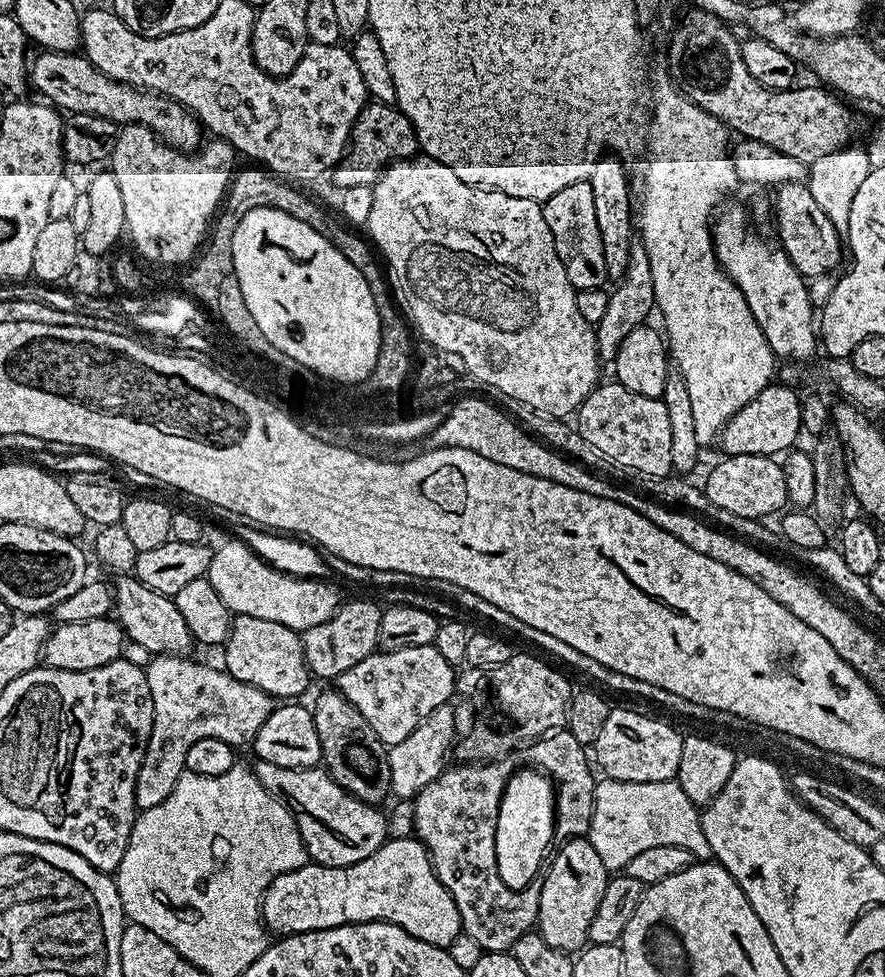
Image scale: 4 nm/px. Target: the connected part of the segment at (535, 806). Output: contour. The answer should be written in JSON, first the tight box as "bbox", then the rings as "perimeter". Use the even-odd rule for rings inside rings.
{"bbox":[497,767,556,890],"perimeter":[[[521,767],[505,786],[497,818],[497,870],[506,886],[519,890],[541,875],[546,864],[544,851],[554,840],[552,826],[555,822],[556,793],[552,780],[535,767]]]}

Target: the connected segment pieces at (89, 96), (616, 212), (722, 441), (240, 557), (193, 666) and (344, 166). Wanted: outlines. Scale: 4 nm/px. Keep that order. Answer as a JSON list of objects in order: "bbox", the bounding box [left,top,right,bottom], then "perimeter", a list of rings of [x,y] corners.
[{"bbox":[30,50,202,154],"perimeter":[[[40,50],[31,57],[30,60],[30,84],[33,89],[37,88],[41,92],[43,99],[49,105],[71,114],[94,114],[107,120],[113,120],[116,125],[141,124],[143,128],[148,128],[152,133],[171,148],[176,148],[180,152],[189,154],[195,153],[201,147],[200,132],[202,125],[193,112],[183,108],[177,100],[171,100],[160,92],[150,92],[146,88],[136,88],[132,84],[123,84],[106,74],[102,74],[89,62],[88,57],[76,52],[49,52]]]},{"bbox":[588,154,634,280],"perimeter":[[[605,154],[594,162],[588,175],[588,185],[594,193],[594,214],[598,221],[598,234],[602,234],[602,262],[606,262],[608,280],[622,278],[630,250],[634,243],[634,188],[628,185],[625,161],[615,154]]]},{"bbox":[718,382,802,457],"perimeter":[[[773,382],[762,389],[738,414],[734,414],[726,422],[718,437],[721,453],[724,456],[738,454],[754,454],[755,456],[779,457],[793,447],[796,439],[802,436],[800,423],[801,397],[795,387],[788,387],[779,382]]]},{"bbox":[206,538,342,634],"perimeter":[[[228,538],[228,541],[219,549],[213,551],[212,561],[208,567],[206,577],[214,590],[218,590],[218,598],[226,602],[228,611],[236,616],[249,616],[250,618],[266,618],[266,622],[282,622],[282,626],[293,628],[303,634],[310,626],[322,626],[335,614],[342,603],[342,597],[331,588],[329,581],[324,578],[305,578],[293,576],[280,571],[279,568],[268,563],[263,555],[251,552],[240,538]]]},{"bbox":[136,654,262,810],"perimeter":[[[156,654],[146,664],[150,698],[154,702],[154,726],[136,779],[136,806],[140,810],[158,806],[158,802],[170,798],[180,777],[185,775],[187,754],[196,742],[216,738],[231,746],[248,746],[260,729],[262,693],[258,689],[238,682],[226,670],[188,658],[184,654]]]},{"bbox":[330,99,417,190],"perimeter":[[[369,99],[352,127],[350,147],[345,151],[343,160],[332,169],[330,179],[340,190],[363,184],[373,185],[393,160],[411,160],[417,152],[416,131],[410,118],[406,118],[406,114],[402,114],[395,104]]]}]

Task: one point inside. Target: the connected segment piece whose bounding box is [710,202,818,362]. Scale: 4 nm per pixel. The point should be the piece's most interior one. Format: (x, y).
(777, 294)

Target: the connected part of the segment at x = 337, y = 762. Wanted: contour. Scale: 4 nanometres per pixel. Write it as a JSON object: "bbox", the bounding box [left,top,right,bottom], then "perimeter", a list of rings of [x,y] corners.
{"bbox":[311,691,387,798],"perimeter":[[[339,691],[320,692],[316,704],[311,705],[314,727],[318,730],[318,742],[322,742],[320,755],[323,767],[338,786],[342,786],[352,796],[376,798],[387,791],[386,745],[370,730],[370,722],[358,714],[354,705],[341,696]]]}

